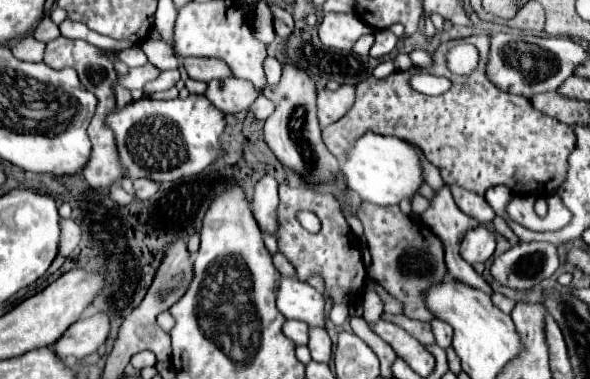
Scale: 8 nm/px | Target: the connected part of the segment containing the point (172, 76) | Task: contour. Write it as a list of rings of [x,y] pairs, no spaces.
[[[173,69],[173,71],[163,71],[157,81],[151,81],[151,83],[147,85],[147,93],[171,89],[171,87],[175,87],[177,81],[179,81],[179,71],[177,71],[177,69]]]

